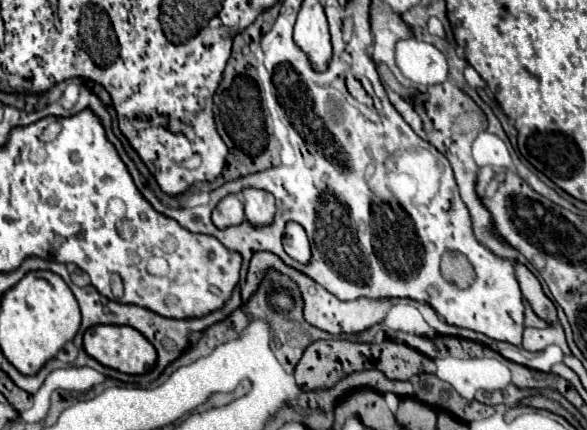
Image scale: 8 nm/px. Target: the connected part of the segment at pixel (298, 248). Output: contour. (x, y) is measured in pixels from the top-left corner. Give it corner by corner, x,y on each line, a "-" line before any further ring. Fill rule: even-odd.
288,222
284,230
284,250
294,260
306,264
310,260
310,242
304,228
298,222

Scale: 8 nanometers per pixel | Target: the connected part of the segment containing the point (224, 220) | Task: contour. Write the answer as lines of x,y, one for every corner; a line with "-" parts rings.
228,194
216,204
216,208
212,210
212,222
218,228
226,228
226,226
244,222
244,206
238,194

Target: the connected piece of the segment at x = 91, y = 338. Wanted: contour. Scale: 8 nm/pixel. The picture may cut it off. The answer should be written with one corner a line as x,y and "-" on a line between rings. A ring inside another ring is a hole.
96,324
84,332
84,350
96,358
100,364
110,366
114,370
126,372
126,374
144,374
150,372
156,364
156,350
146,340
144,334
140,334
132,326
116,326
116,324

